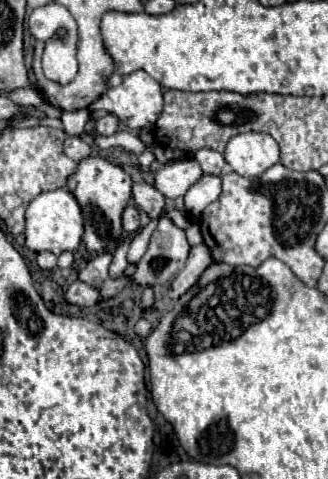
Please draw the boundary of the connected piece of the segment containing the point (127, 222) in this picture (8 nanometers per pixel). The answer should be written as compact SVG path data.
M126 206L124 216L122 216L122 228L128 234L136 234L140 230L140 218L138 218L138 210L134 206Z

